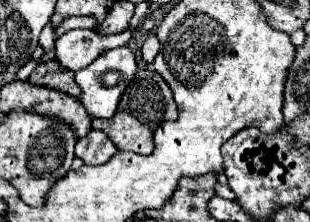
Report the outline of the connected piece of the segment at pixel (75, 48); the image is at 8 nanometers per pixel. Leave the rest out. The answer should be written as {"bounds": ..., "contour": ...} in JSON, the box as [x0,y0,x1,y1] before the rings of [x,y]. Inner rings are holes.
{"bounds":[55,28,137,70],"contour":[[[127,28],[121,34],[101,36],[95,30],[69,30],[55,42],[55,58],[67,70],[81,70],[89,66],[101,52],[127,46],[137,28]]]}

